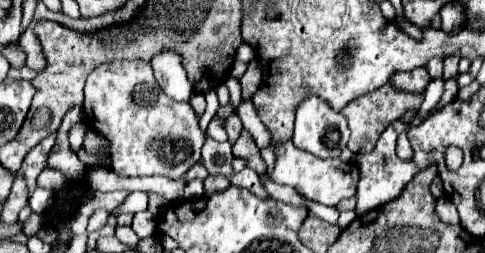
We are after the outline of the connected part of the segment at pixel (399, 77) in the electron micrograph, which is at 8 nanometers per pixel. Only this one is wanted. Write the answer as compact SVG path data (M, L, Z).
M425 68L413 70L413 72L401 72L393 76L393 84L397 88L403 88L407 92L423 92L429 84L429 76L425 72Z

